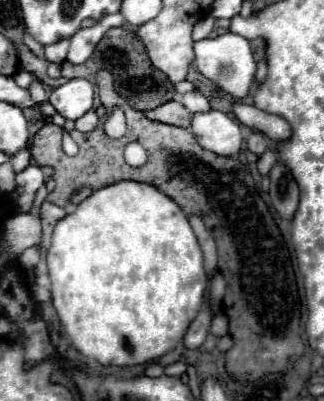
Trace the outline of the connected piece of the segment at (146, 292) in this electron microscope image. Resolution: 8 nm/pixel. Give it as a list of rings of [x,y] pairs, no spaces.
[[[121,180],[109,186],[103,186],[95,192],[91,192],[85,200],[81,200],[71,214],[61,218],[55,224],[53,230],[53,242],[47,252],[47,268],[49,268],[49,280],[51,280],[51,298],[53,306],[57,310],[57,316],[61,320],[61,328],[71,340],[71,344],[83,354],[93,360],[97,360],[103,366],[139,366],[153,362],[173,350],[185,336],[191,320],[197,316],[199,306],[205,296],[205,286],[207,286],[207,274],[203,268],[203,254],[197,242],[197,236],[193,234],[193,228],[183,214],[183,210],[161,190],[157,190],[151,184],[145,182],[131,182],[131,180]]]

